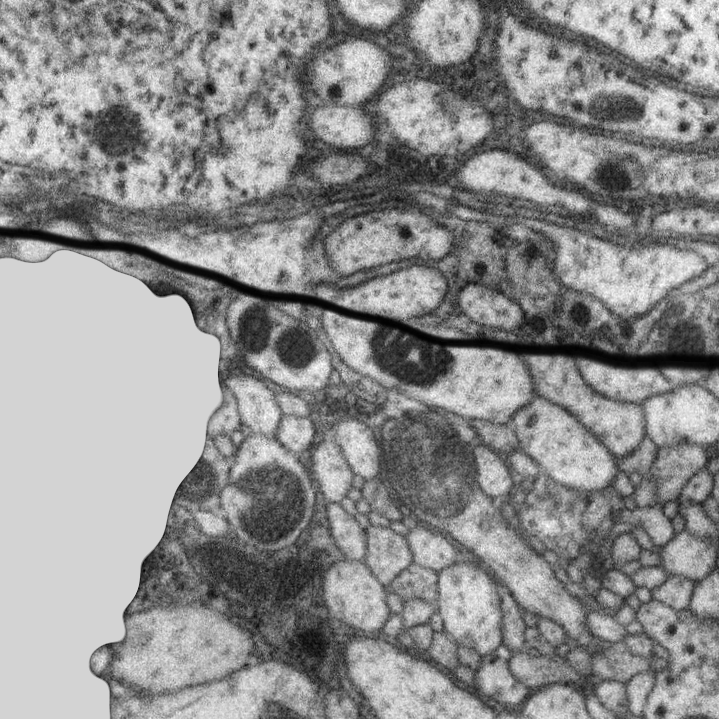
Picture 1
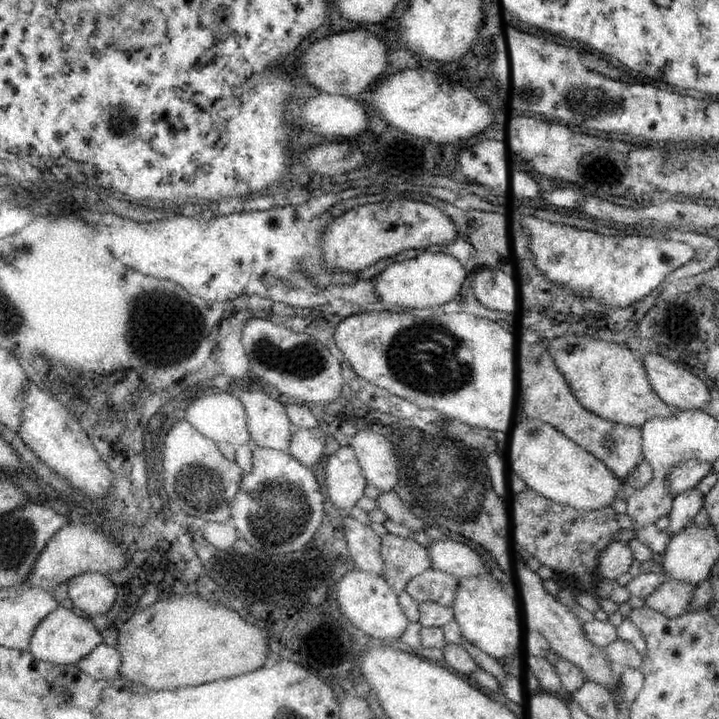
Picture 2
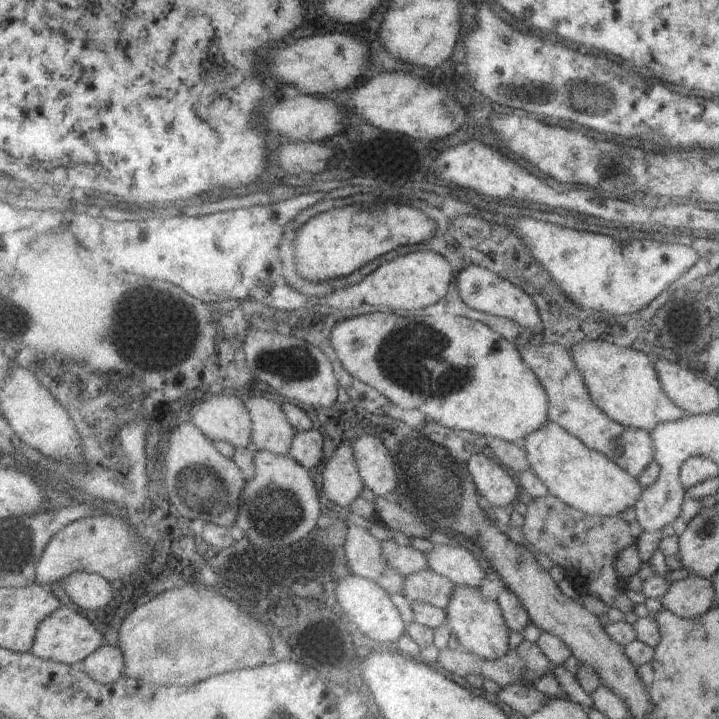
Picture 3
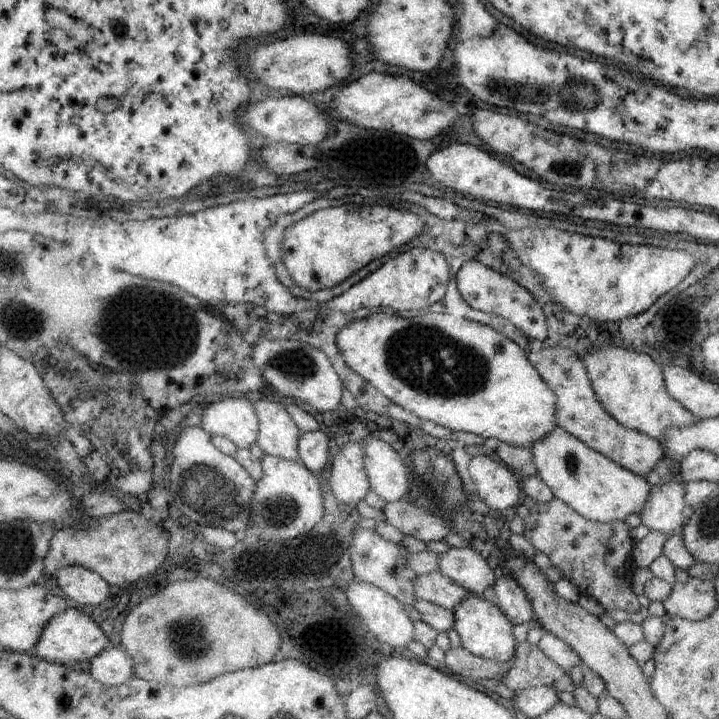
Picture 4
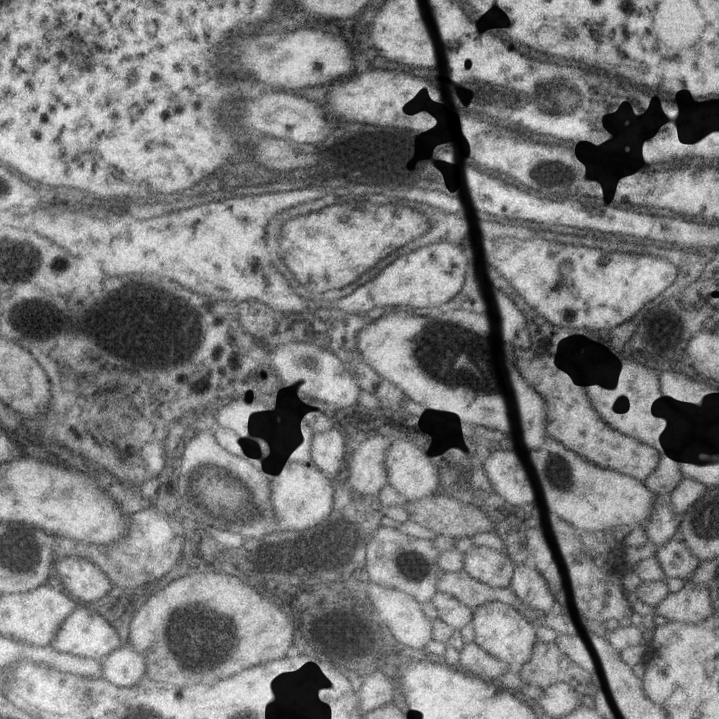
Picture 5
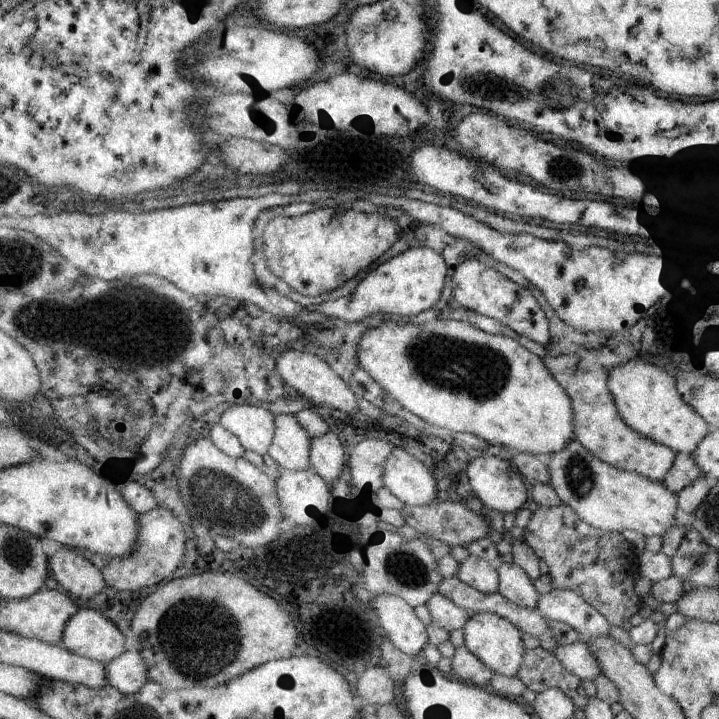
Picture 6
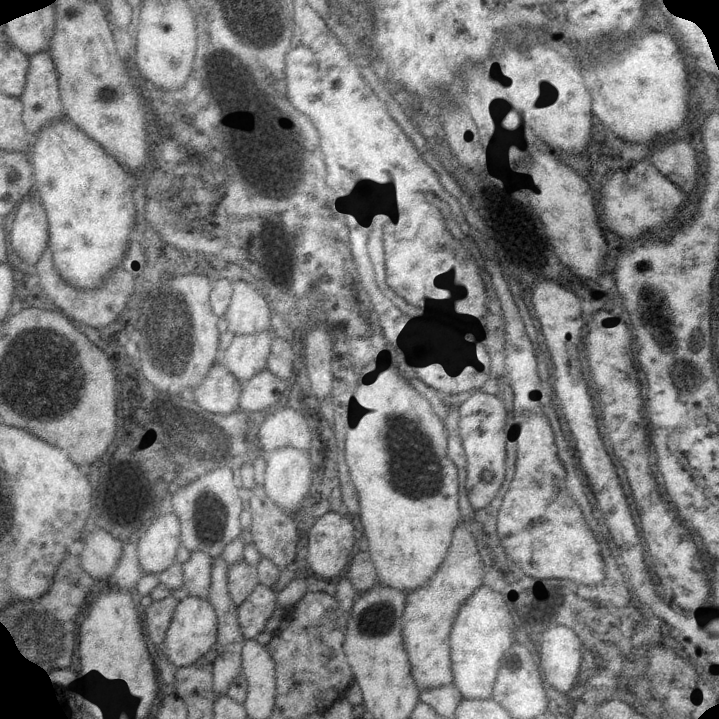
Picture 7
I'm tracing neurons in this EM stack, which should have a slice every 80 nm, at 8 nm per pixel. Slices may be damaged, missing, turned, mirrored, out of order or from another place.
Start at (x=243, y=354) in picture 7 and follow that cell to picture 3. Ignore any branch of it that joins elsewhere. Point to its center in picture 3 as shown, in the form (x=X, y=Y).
(x=270, y=432)

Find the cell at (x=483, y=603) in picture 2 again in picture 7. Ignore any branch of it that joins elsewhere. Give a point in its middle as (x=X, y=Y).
(x=192, y=634)

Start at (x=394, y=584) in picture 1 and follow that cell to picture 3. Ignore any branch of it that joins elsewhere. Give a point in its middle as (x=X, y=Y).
(x=426, y=586)

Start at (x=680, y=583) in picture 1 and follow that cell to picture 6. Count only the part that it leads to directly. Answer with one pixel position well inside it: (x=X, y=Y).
(x=707, y=605)

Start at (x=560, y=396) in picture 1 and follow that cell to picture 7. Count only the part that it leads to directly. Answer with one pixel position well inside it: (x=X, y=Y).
(x=429, y=611)

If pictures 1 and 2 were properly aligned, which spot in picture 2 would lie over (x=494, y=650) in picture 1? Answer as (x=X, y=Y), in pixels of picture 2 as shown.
(x=509, y=654)

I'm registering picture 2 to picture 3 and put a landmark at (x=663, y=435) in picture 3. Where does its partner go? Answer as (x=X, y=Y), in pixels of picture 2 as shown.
(x=659, y=435)

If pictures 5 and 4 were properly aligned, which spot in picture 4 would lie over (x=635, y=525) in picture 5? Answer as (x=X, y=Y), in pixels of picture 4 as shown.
(x=645, y=522)

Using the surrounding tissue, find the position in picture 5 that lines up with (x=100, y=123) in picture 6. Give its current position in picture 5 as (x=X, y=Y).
(x=107, y=121)

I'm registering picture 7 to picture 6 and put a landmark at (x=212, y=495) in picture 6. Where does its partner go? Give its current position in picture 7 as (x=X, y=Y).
(x=166, y=307)

